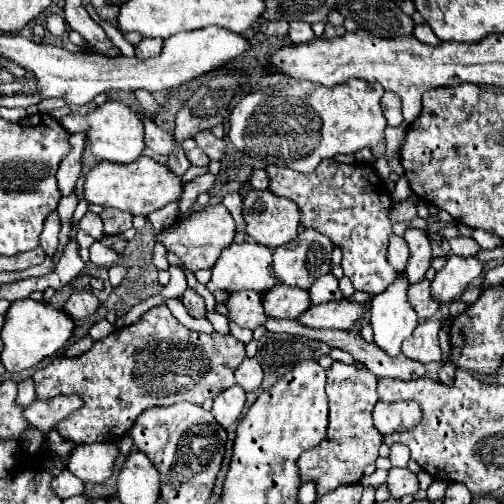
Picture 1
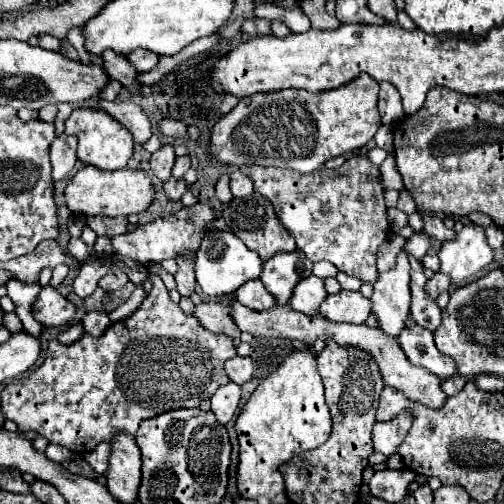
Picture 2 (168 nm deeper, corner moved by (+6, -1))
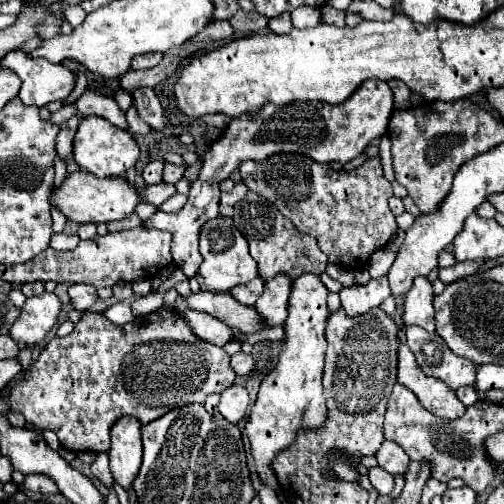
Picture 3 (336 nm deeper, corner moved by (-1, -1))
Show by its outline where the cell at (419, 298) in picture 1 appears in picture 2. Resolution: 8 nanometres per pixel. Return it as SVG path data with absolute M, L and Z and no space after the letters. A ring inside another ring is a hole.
M434 273L434 277L426 283L426 293L428 297L432 297L432 301L438 301L440 293L450 291L450 279L444 273Z

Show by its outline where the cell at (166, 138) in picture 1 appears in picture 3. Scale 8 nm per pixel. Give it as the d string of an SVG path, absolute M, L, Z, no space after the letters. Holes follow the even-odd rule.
M87 89L73 105L75 105L75 109L77 109L77 113L81 117L97 115L97 117L107 119L115 127L127 129L125 113L121 113L121 109L117 107L117 103L115 103L113 97L107 97L107 95L101 95L101 93L95 93L95 91L89 91Z

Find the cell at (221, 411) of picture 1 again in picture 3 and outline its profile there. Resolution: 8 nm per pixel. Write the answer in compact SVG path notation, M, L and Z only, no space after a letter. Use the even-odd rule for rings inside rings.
M231 385L221 393L219 413L233 425L239 425L249 407L249 395L243 385Z

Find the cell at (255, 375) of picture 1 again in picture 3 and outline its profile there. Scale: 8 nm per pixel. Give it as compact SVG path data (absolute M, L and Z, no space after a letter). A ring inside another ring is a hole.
M239 351L237 355L231 357L231 367L237 375L247 375L253 369L253 359L251 359L251 355Z

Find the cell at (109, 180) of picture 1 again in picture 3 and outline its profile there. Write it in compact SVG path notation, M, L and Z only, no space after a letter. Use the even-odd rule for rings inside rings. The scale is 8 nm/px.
M85 171L71 173L61 183L61 187L53 189L51 193L51 205L57 207L67 219L75 223L109 223L115 219L123 219L135 211L135 205L139 201L141 201L141 195L123 177L99 179Z

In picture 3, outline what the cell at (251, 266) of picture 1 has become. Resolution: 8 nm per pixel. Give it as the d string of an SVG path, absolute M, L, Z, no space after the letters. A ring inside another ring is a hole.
M217 217L207 221L201 227L201 235L199 235L199 251L203 255L203 263L199 267L199 275L203 277L203 283L209 291L215 293L225 293L231 287L239 285L239 283L249 283L251 279L257 277L257 265L255 261L249 257L249 249L247 249L247 241L243 239L243 235L239 233L239 229L235 229L233 219L229 217Z

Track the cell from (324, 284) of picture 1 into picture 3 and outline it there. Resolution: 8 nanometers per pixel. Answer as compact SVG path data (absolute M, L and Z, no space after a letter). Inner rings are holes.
M303 275L293 281L291 285L291 297L289 297L289 317L283 325L285 329L285 341L279 353L277 367L267 373L267 377L261 381L257 401L249 413L249 419L245 423L245 431L251 441L251 453L259 471L259 477L269 487L277 489L277 477L271 471L271 461L275 459L275 453L279 449L289 447L299 427L317 429L327 419L327 407L321 387L321 375L323 375L323 361L325 361L325 323L329 317L327 309L327 287L321 283L317 275Z

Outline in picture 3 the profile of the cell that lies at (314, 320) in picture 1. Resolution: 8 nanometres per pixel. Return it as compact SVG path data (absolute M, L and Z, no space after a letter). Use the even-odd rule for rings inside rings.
M379 277L379 279L369 279L367 285L341 289L339 295L341 295L341 305L345 313L353 317L381 305L391 295L391 289L387 285L387 277Z

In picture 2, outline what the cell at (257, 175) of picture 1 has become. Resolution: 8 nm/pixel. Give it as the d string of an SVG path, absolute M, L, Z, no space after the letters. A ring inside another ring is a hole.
M234 171L230 175L230 189L232 189L234 197L248 197L250 193L254 193L252 179L248 175L244 175L242 171Z

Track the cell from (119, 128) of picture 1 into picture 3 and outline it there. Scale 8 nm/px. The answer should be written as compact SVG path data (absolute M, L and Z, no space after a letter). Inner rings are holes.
M83 117L73 141L73 157L83 171L89 171L97 177L121 177L137 163L139 145L129 131L119 129L101 117Z

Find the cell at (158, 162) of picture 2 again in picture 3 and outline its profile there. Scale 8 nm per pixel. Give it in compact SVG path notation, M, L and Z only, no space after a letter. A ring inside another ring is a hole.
M151 161L145 169L143 169L143 179L145 183L161 183L163 181L163 163L161 161Z

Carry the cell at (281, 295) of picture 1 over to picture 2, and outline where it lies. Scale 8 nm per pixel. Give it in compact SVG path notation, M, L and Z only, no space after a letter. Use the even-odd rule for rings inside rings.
M260 279L248 281L242 285L242 289L236 291L236 297L240 303L244 303L244 307L248 309L256 309L256 311L264 311L264 309L272 309L276 307L276 297L272 297L272 293L268 293L262 285Z

